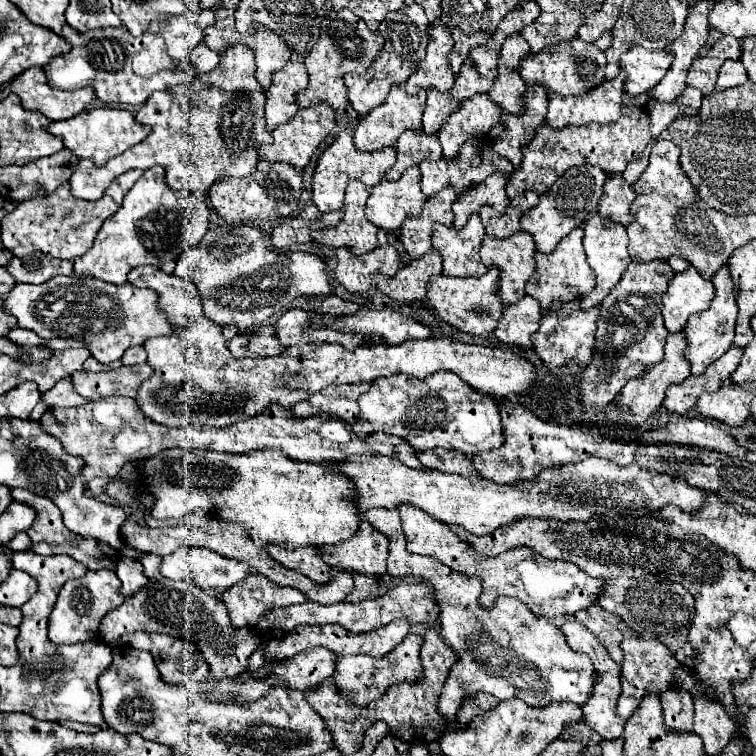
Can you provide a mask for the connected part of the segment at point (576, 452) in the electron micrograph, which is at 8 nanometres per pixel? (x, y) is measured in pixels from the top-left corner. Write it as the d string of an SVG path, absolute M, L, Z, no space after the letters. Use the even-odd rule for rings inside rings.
M497 399L501 403L501 425L505 443L495 451L483 451L473 455L473 467L483 479L511 485L515 481L533 481L543 469L561 467L568 463L576 463L587 457L601 457L624 467L629 462L635 465L635 452L639 446L634 442L613 440L603 435L591 435L579 427L563 427L553 425L551 421L541 421L533 417L525 407L511 399ZM631 458L631 459L629 459Z

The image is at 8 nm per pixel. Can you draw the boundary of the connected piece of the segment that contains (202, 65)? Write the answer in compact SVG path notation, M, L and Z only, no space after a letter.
M199 43L191 51L191 63L195 65L197 73L209 73L219 65L219 55L215 51L211 51L205 43Z

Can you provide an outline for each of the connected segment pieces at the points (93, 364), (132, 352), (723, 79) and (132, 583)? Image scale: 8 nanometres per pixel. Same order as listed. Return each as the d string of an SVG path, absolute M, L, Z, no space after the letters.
M89 357L85 363L83 363L83 369L85 371L111 371L111 369L117 369L117 367L121 367L121 361L115 361L115 363L109 363L109 365L101 365L101 363L97 363L97 359L93 359L93 357Z
M133 347L123 355L121 361L123 361L123 365L139 365L139 363L147 361L147 353L143 347Z
M727 61L719 69L719 79L717 79L715 91L725 91L729 87L737 87L737 85L743 85L743 83L747 83L743 63L741 61Z
M121 557L117 563L117 577L121 579L121 595L131 597L135 595L149 579L143 573L143 567L137 559L129 559L129 557Z

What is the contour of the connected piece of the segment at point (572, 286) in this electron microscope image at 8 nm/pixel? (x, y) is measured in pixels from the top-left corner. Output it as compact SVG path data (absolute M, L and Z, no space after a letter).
M583 229L571 231L557 249L549 255L535 253L535 275L525 285L525 295L539 301L541 311L557 311L563 303L573 299L583 299L593 289L595 275L587 263L585 249L583 249Z

